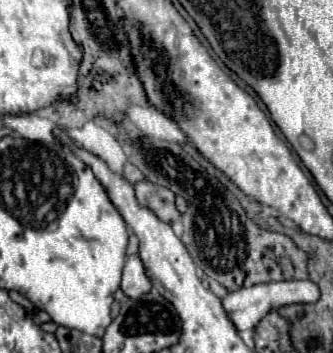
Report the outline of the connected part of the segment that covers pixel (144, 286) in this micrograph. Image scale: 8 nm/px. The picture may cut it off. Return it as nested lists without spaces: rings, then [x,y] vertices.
[[[129,256],[127,264],[123,268],[123,282],[121,282],[121,290],[129,296],[129,298],[139,298],[143,294],[147,294],[151,290],[151,282],[143,270],[143,262],[141,258]]]

